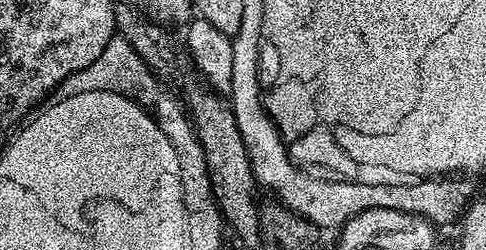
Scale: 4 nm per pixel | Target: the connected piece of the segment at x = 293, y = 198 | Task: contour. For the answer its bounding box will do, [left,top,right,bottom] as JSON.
[240,107,470,229]

